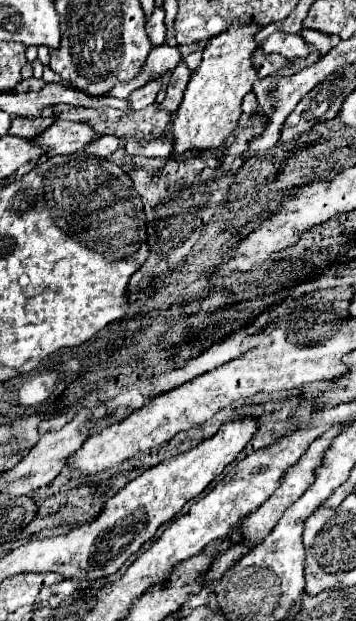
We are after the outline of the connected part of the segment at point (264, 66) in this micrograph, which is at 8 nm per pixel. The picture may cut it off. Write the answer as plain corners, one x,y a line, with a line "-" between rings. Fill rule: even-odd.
261,50
255,52
253,62
255,62
255,68
257,68
257,72
259,72
259,78
267,78
267,76
271,76
273,72
289,66
289,62
287,62
283,56
279,56
279,54
267,54
267,56
265,56
265,52
261,52

